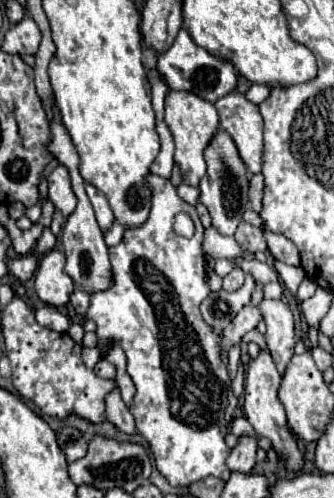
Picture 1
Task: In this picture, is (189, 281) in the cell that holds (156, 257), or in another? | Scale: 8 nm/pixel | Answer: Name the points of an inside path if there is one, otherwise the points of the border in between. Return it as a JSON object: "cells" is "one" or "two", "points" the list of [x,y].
{"cells":"one","points":[[171,272]]}

